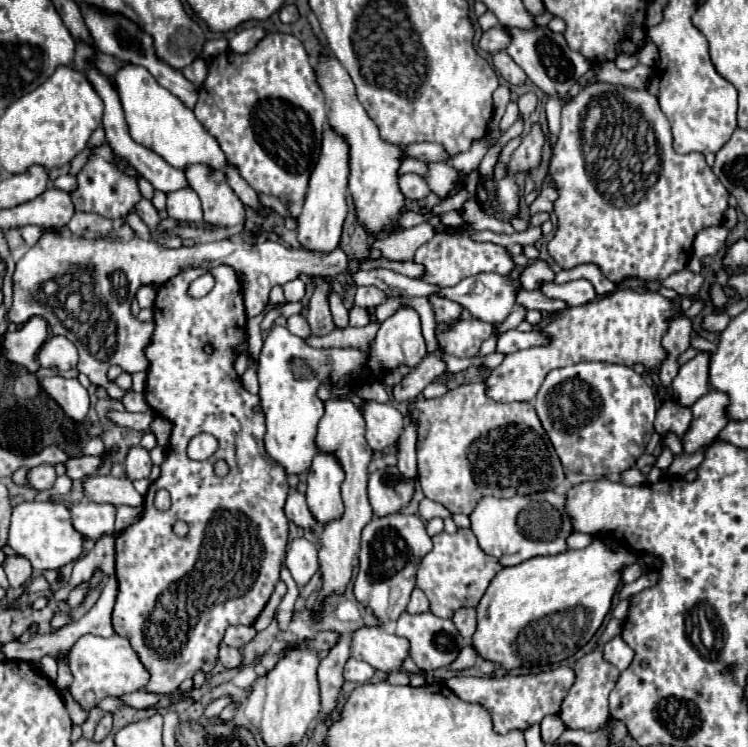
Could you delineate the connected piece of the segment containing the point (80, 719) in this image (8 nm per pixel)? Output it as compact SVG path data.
M63 691L61 695L63 695L63 699L65 699L65 705L67 705L67 709L69 709L69 715L71 715L73 725L83 725L83 723L89 719L89 711L85 711L85 709L71 697L69 691Z

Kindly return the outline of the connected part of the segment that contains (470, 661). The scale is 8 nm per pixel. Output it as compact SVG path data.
M465 647L465 649L457 655L457 659L449 665L449 671L463 671L463 669L467 669L467 667L473 667L477 659L479 659L479 655L475 653L475 649L473 649L473 647Z

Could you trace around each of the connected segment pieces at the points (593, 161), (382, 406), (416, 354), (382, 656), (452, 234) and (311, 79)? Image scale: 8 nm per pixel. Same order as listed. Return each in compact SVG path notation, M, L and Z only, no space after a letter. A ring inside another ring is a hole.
M593 83L565 103L549 175L559 191L553 203L557 231L547 243L549 255L561 269L593 263L613 283L621 283L629 275L659 281L685 269L695 235L701 229L721 225L729 209L729 191L705 163L705 155L675 153L671 125L659 109L657 97L647 89Z
M365 401L361 415L367 423L367 443L373 451L385 451L403 433L405 417L391 403Z
M403 307L393 317L385 319L381 323L381 327L377 331L377 337L375 337L375 341L371 345L371 351L369 351L367 367L375 377L381 379L383 375L387 375L389 371L401 367L401 365L409 365L409 367L417 365L425 355L427 355L427 349L425 349L425 339L421 335L419 315L411 307Z
M361 627L353 633L351 655L379 671L397 671L407 657L407 641L381 627Z
M447 227L441 233L435 233L429 243L421 245L415 253L415 263L423 265L423 275L419 279L423 279L425 283L435 285L435 287L453 287L459 281L473 277L477 273L483 273L483 271L511 273L515 269L515 261L511 259L509 251L505 247L495 245L495 243L473 241L465 233L461 233L459 229L453 229L453 227Z
M269 33L247 55L223 53L209 63L209 75L199 89L195 117L217 139L227 161L235 165L241 177L257 191L273 195L285 203L305 197L307 181L317 165L323 133L327 129L327 107L323 93L315 83L315 71L301 41L293 35Z

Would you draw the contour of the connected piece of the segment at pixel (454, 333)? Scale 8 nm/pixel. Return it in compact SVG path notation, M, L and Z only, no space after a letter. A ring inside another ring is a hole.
M459 319L455 325L445 327L443 333L437 337L439 345L443 345L447 355L453 357L475 357L481 343L493 333L493 325L487 325L485 321L463 321Z

